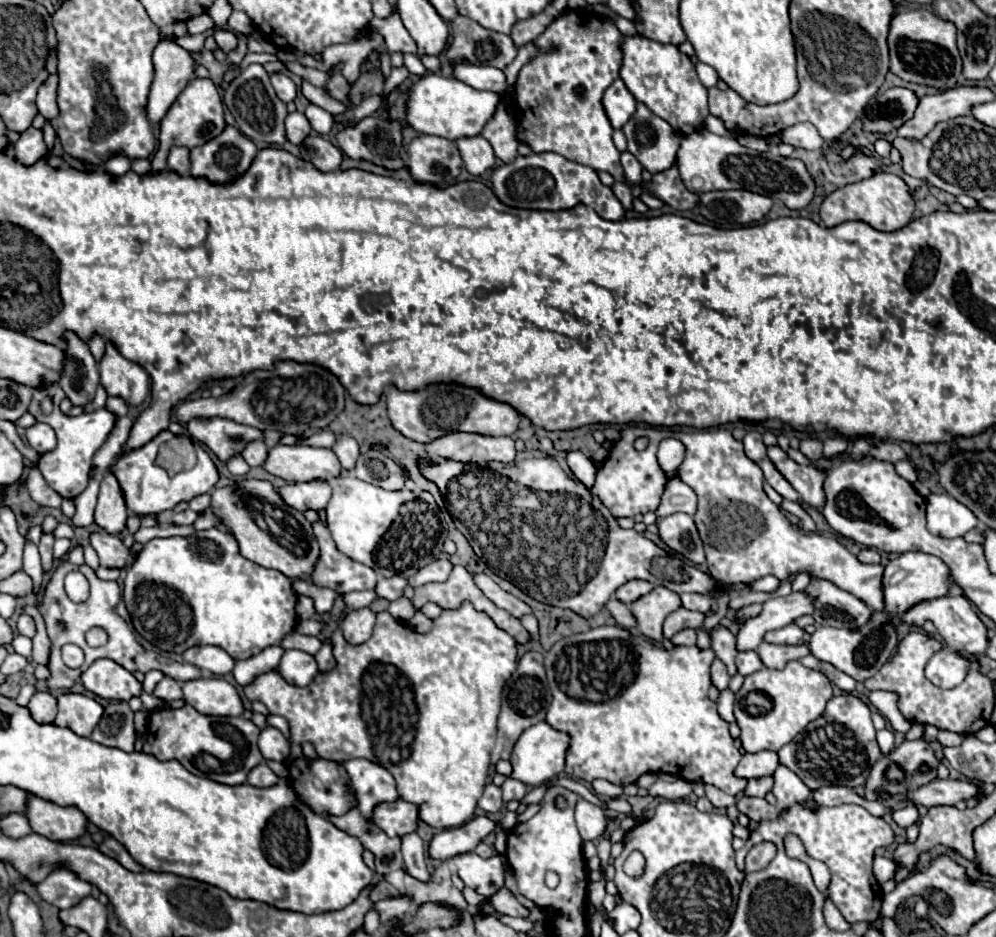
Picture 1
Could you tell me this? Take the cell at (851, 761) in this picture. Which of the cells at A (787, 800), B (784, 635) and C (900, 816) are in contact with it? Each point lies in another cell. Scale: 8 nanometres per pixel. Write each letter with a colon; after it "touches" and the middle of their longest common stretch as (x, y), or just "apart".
A: touches (797, 775)
B: apart
C: apart

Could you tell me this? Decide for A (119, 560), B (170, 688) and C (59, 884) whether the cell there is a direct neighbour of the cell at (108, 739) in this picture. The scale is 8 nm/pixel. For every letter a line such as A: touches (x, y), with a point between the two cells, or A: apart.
A: apart
B: apart
C: apart

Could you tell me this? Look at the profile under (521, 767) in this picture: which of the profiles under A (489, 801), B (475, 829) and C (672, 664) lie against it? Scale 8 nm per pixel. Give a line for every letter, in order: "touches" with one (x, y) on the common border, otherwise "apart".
A: apart
B: apart
C: touches (569, 742)

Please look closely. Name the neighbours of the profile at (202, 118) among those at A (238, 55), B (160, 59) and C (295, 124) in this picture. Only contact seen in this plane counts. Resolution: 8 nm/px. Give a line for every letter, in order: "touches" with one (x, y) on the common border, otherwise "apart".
A: apart
B: touches (177, 98)
C: apart

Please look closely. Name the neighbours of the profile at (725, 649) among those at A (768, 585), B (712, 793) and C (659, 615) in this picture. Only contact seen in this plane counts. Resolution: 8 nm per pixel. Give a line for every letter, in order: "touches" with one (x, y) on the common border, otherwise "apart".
A: apart
B: apart
C: apart

